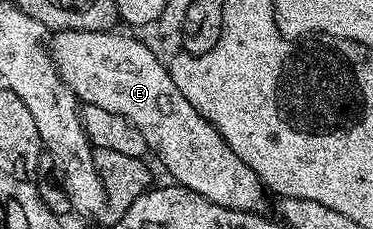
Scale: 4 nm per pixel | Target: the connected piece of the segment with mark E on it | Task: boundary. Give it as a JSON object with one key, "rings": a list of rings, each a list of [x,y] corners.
{"rings":[[[75,29],[57,30],[49,38],[48,48],[58,73],[68,83],[68,87],[82,105],[104,107],[104,111],[112,111],[112,115],[124,115],[144,135],[144,143],[151,154],[158,156],[158,161],[171,173],[173,180],[186,189],[196,191],[204,199],[216,203],[220,207],[228,207],[245,213],[257,213],[265,210],[267,190],[262,180],[228,147],[228,143],[220,135],[220,131],[208,118],[196,111],[184,95],[180,95],[180,87],[172,79],[169,68],[148,46],[134,37],[125,37],[119,31],[76,31]]]}

